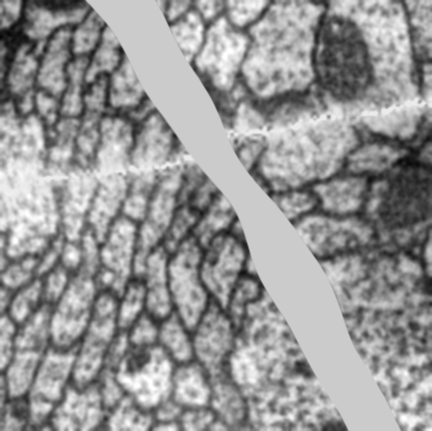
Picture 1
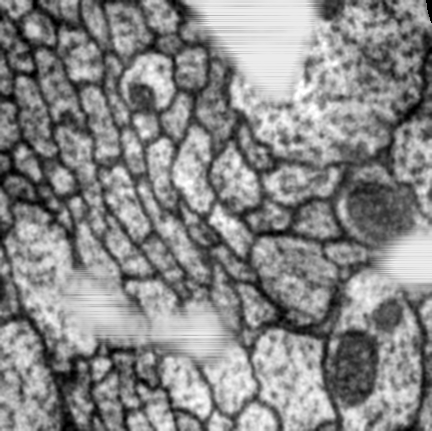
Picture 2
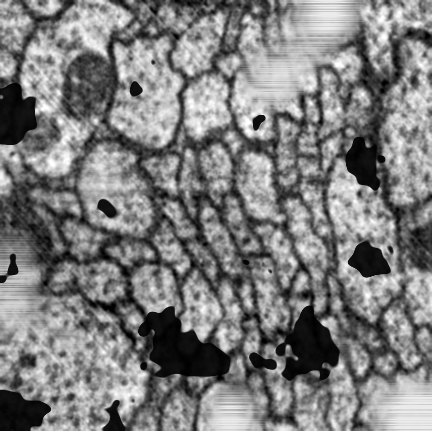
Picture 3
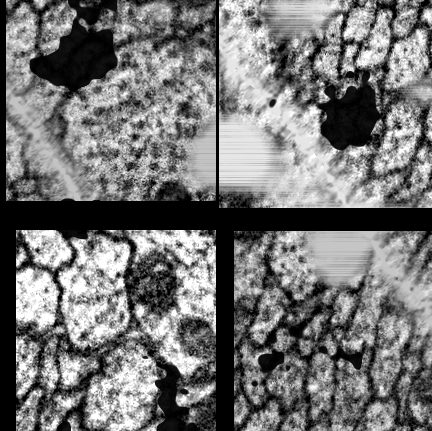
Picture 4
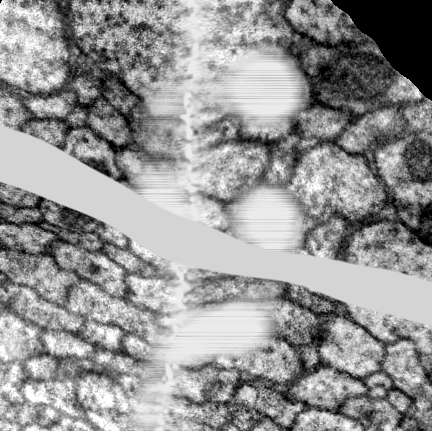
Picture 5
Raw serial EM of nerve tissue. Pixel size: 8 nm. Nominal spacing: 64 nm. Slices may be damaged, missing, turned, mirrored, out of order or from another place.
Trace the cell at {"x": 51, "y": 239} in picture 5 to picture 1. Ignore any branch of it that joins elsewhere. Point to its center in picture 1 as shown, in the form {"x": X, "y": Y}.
{"x": 79, "y": 415}

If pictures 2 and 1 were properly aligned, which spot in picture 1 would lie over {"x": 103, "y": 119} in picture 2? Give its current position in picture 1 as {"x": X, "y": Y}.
{"x": 101, "y": 335}

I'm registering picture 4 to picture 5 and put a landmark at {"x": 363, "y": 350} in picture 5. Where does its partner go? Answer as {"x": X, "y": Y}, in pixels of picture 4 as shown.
{"x": 37, "y": 284}

